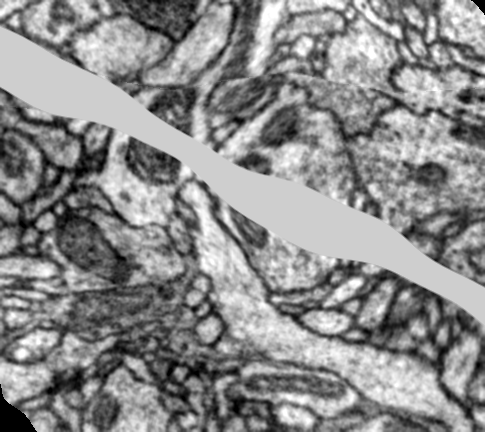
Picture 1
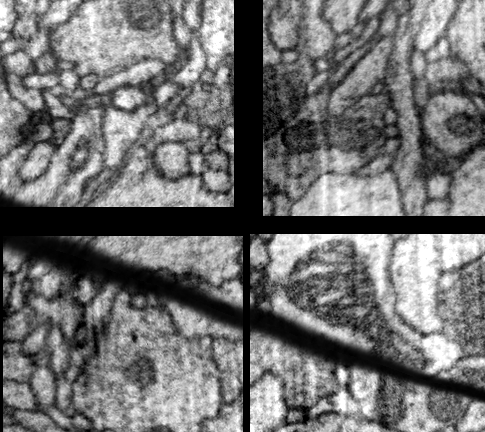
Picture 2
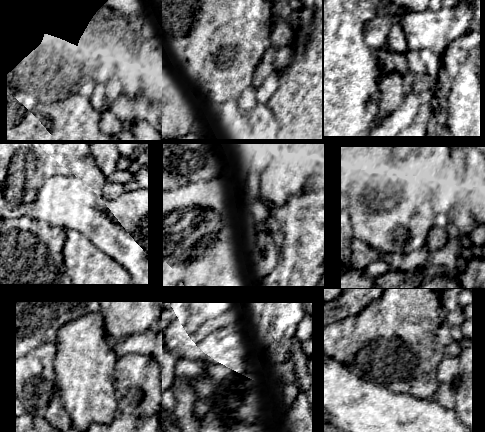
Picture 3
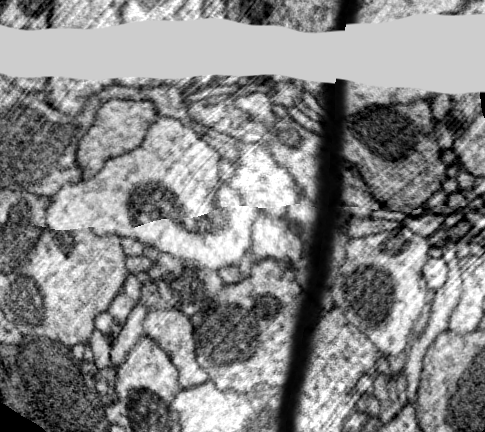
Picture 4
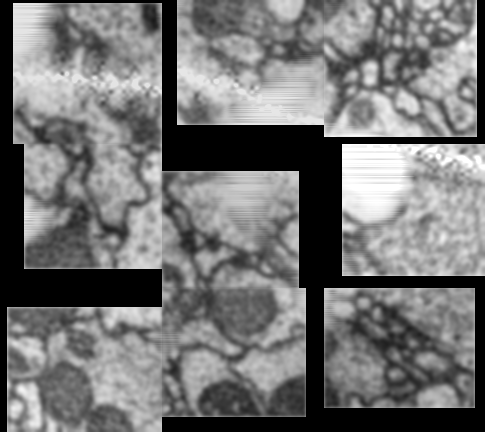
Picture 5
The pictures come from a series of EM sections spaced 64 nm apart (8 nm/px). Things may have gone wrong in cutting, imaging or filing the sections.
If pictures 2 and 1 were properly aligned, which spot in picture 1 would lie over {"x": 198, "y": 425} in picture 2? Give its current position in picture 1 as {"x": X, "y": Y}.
{"x": 420, "y": 112}

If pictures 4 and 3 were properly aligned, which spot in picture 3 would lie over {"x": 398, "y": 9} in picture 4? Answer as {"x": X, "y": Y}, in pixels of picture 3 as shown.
{"x": 389, "y": 422}

